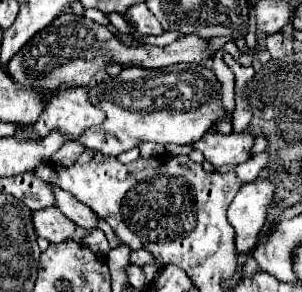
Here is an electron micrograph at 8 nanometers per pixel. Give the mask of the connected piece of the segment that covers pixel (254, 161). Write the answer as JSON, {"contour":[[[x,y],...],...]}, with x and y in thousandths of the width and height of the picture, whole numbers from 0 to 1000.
{"contour":[[[851,527],[844,541],[825,541],[811,562],[778,568],[778,589],[785,603],[798,603],[805,623],[825,623],[825,616],[844,616],[877,568],[884,568],[884,527]]]}

